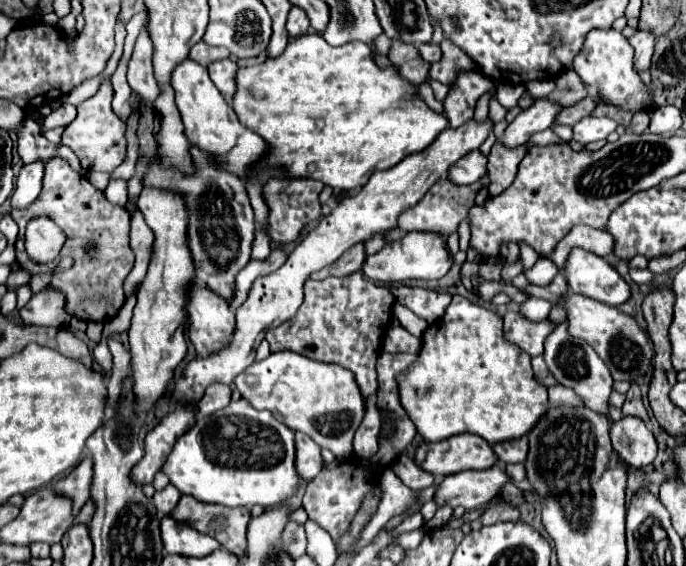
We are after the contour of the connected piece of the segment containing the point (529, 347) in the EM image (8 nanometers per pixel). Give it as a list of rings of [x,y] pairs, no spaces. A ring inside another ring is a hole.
[[[509,311],[503,317],[503,337],[511,343],[515,343],[519,349],[529,353],[531,357],[543,353],[543,343],[547,335],[553,331],[553,325],[549,321],[541,323],[531,323],[523,319],[517,311]]]

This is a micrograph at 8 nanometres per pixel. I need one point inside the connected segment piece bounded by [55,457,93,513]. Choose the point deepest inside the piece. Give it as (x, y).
(76, 485)

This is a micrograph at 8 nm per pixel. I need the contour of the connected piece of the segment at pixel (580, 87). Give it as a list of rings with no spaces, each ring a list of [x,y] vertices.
[[[567,69],[565,73],[561,73],[555,81],[555,91],[549,95],[549,99],[553,97],[555,101],[559,101],[561,105],[569,107],[581,99],[587,97],[587,87],[583,85],[581,77],[573,71],[573,69]]]

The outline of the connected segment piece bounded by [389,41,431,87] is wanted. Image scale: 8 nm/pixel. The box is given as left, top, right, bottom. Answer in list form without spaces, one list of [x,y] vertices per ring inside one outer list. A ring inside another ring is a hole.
[[[393,41],[389,59],[397,65],[399,75],[417,87],[429,79],[429,63],[423,61],[413,45],[405,45],[401,41]]]

